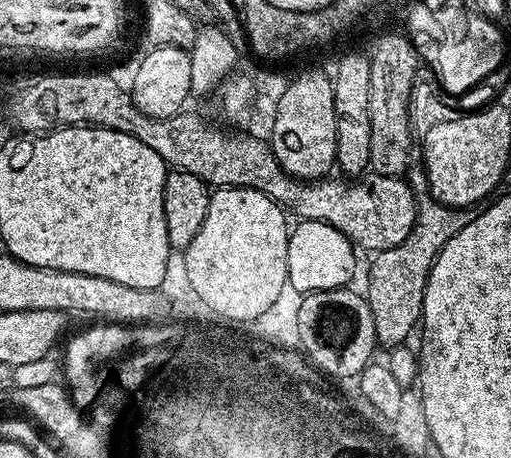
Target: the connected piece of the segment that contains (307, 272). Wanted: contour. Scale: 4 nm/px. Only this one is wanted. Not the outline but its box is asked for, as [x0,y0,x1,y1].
[288,221,356,295]

